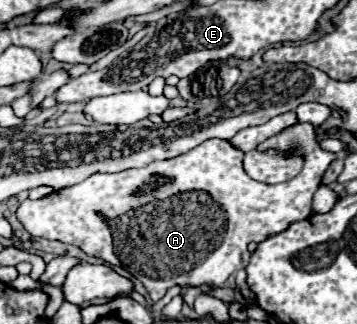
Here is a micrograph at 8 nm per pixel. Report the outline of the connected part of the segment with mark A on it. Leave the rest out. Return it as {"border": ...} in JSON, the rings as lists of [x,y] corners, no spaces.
{"border":[[[294,123],[282,129],[278,135],[262,141],[258,151],[266,149],[292,149],[296,147],[304,155],[304,167],[298,177],[268,185],[250,179],[242,167],[244,151],[230,145],[224,139],[208,139],[192,151],[178,155],[174,159],[154,161],[142,169],[126,169],[118,173],[94,173],[78,185],[58,189],[38,201],[24,199],[16,217],[24,229],[34,237],[56,239],[80,247],[84,253],[104,259],[108,265],[126,267],[142,285],[146,287],[152,301],[164,297],[164,293],[174,287],[200,287],[212,285],[220,287],[230,275],[248,265],[248,243],[264,241],[270,235],[284,231],[292,221],[306,219],[312,211],[312,197],[322,183],[322,175],[336,153],[328,153],[318,145],[316,131],[310,123]]]}

